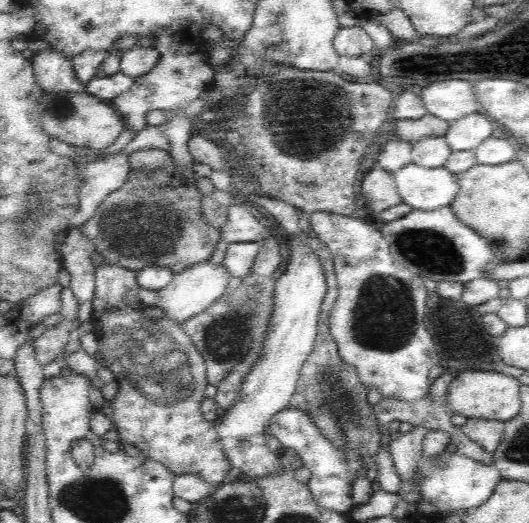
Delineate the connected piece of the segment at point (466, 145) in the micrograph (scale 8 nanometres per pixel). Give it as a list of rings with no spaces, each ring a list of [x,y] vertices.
[[[480,111],[449,123],[444,137],[453,151],[474,151],[496,128],[495,123]]]

